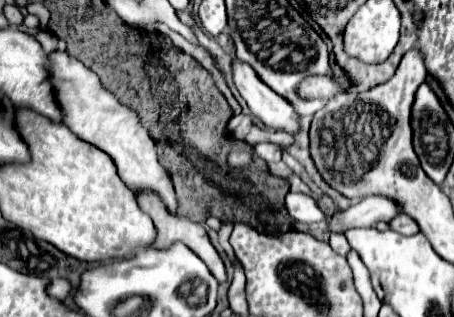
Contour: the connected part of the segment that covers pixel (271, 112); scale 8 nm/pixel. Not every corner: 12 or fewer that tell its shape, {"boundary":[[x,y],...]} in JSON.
{"boundary":[[236,56],[232,80],[250,114],[296,132],[292,106]]}

